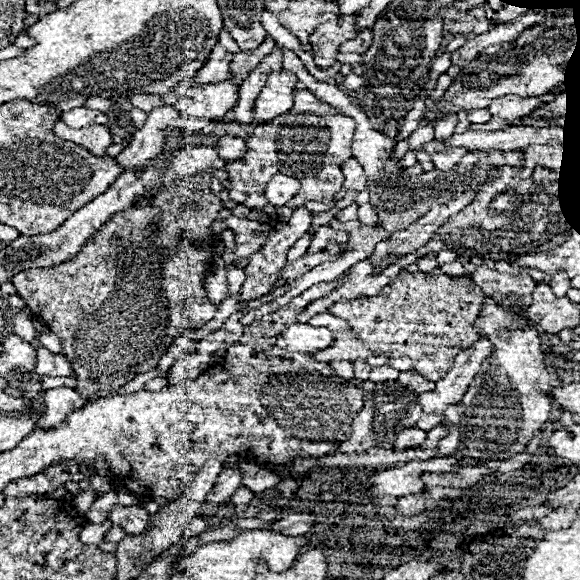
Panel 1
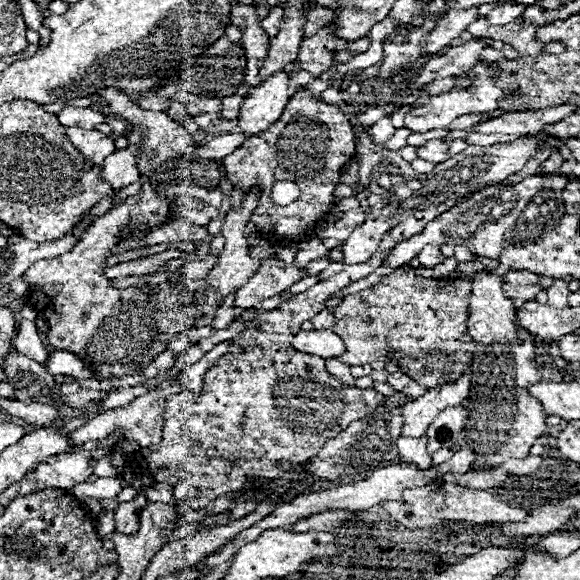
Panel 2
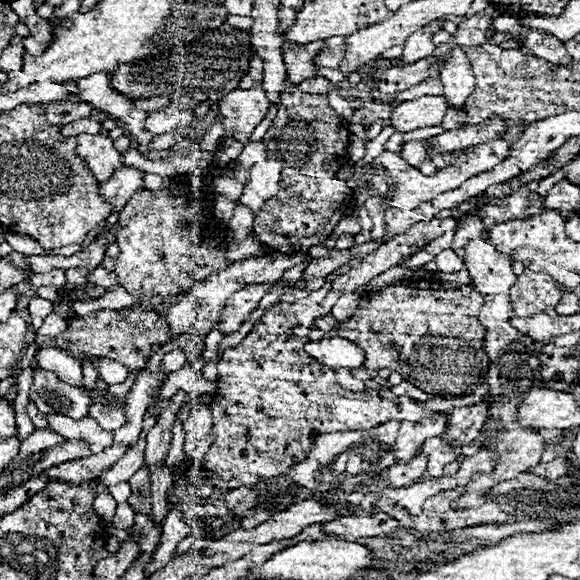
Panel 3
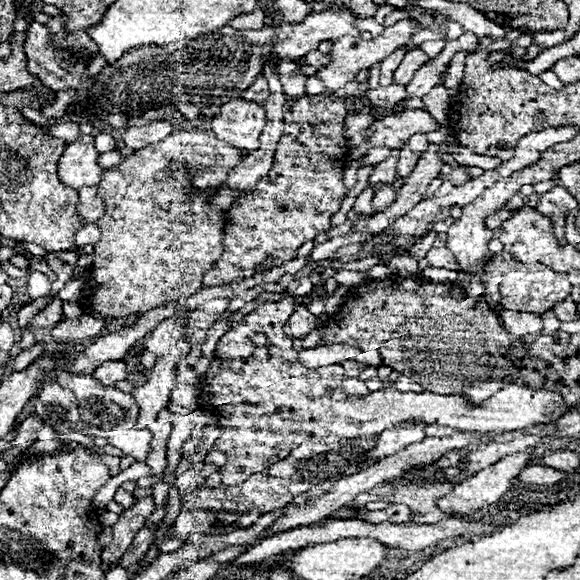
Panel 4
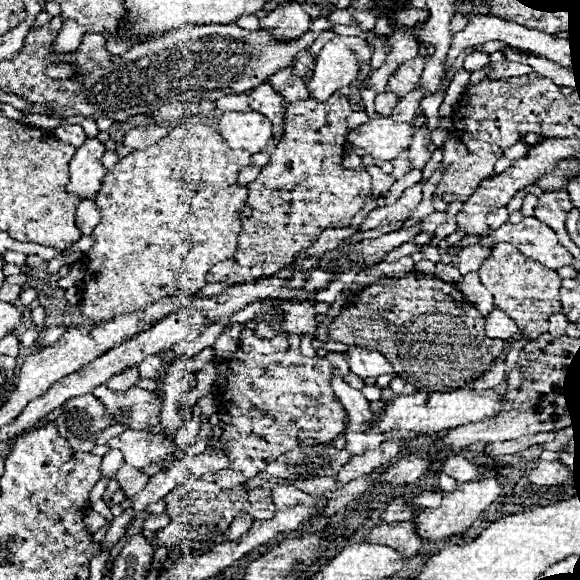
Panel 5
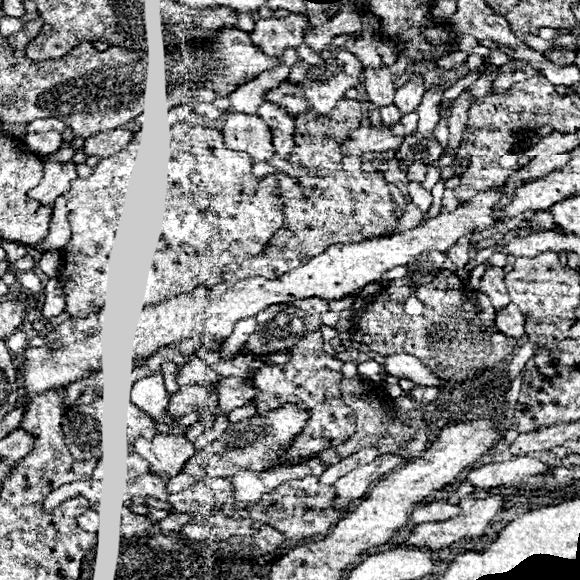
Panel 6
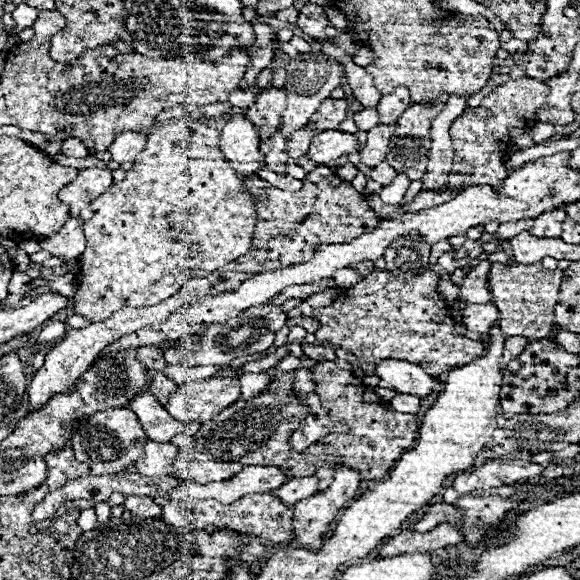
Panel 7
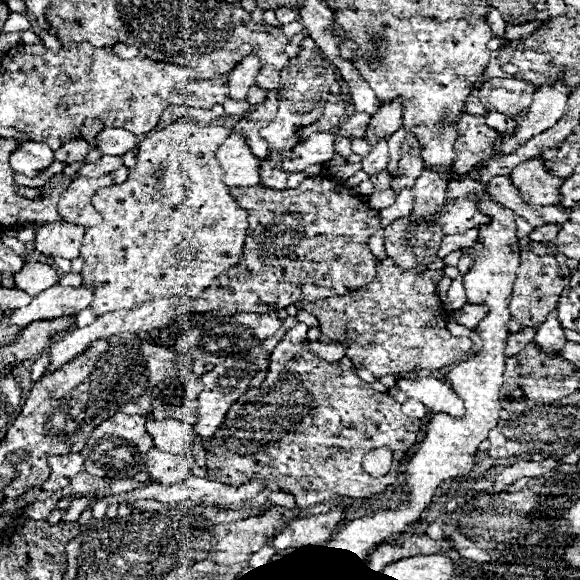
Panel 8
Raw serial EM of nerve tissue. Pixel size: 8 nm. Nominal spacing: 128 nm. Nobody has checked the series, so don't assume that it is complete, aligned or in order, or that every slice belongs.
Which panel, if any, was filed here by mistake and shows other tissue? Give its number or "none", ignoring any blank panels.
none

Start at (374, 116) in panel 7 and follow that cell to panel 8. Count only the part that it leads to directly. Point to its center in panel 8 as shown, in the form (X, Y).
(356, 128)

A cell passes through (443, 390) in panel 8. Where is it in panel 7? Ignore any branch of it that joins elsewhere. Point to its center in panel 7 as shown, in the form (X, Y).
(407, 378)

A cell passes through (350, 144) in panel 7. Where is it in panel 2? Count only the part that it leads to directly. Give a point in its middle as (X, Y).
(441, 110)

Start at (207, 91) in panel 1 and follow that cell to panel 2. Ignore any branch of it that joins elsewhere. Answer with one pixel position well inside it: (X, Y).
(206, 105)

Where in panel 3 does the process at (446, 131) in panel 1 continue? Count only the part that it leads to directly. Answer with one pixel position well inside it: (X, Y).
(415, 152)

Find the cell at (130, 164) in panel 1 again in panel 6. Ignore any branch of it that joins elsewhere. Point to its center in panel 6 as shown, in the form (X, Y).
(61, 232)

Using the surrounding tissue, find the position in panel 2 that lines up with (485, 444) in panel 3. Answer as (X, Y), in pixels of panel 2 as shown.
(477, 441)

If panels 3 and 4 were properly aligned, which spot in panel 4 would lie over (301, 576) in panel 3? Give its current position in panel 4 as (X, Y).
(300, 571)

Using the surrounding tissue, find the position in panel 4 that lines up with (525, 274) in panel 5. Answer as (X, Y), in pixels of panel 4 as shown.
(532, 272)

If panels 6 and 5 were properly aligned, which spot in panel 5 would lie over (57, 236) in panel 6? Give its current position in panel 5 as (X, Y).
(75, 238)

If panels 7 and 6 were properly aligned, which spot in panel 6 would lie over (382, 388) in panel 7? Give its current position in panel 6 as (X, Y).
(403, 388)

